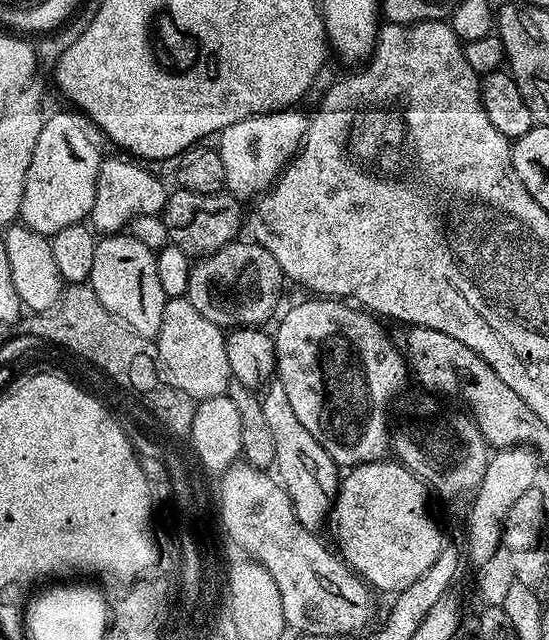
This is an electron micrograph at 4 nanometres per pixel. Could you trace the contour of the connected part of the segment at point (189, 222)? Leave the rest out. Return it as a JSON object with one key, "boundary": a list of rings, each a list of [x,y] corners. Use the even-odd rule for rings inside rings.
{"boundary":[[[176,187],[168,195],[167,205],[161,213],[165,226],[169,229],[170,243],[176,244],[188,258],[202,258],[221,250],[232,243],[244,227],[245,208],[243,212],[239,204],[242,203],[226,190],[197,194],[193,190]]]}

